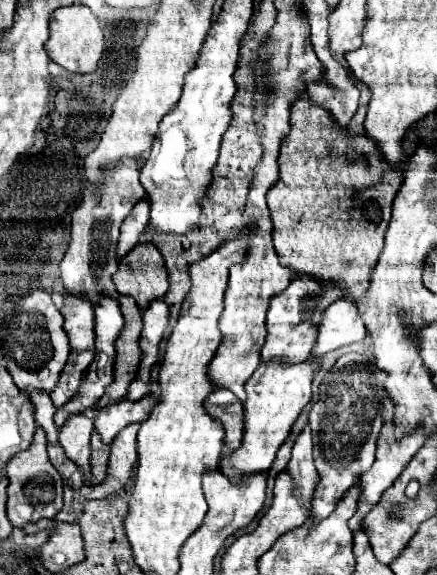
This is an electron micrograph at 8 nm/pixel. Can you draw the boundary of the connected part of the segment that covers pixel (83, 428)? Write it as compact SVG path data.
M73 415L61 429L59 429L59 443L65 449L67 457L79 465L85 477L85 485L91 481L91 439L93 433L93 421L85 415Z

